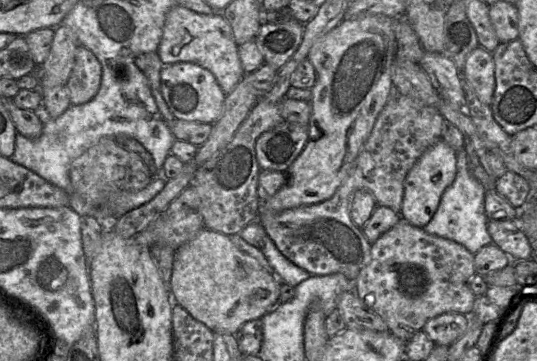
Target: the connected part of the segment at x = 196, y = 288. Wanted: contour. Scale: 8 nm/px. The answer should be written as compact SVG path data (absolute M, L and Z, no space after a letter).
M204 227L192 239L176 249L171 281L169 284L169 292L174 303L182 306L195 320L203 323L208 329L210 329L213 334L233 335L244 323L254 319L261 319L262 316L264 316L268 311L273 309L278 304L281 284L282 282L274 273L267 272L255 259L239 250L233 243L230 236Z

